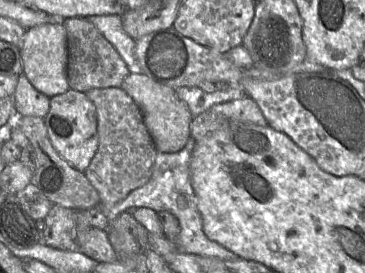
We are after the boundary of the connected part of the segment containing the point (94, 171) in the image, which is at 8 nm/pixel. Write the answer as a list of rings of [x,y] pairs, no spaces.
[[[122,87],[93,88],[85,94],[96,108],[99,144],[84,174],[97,190],[101,208],[112,208],[149,181],[158,151],[140,108]]]

